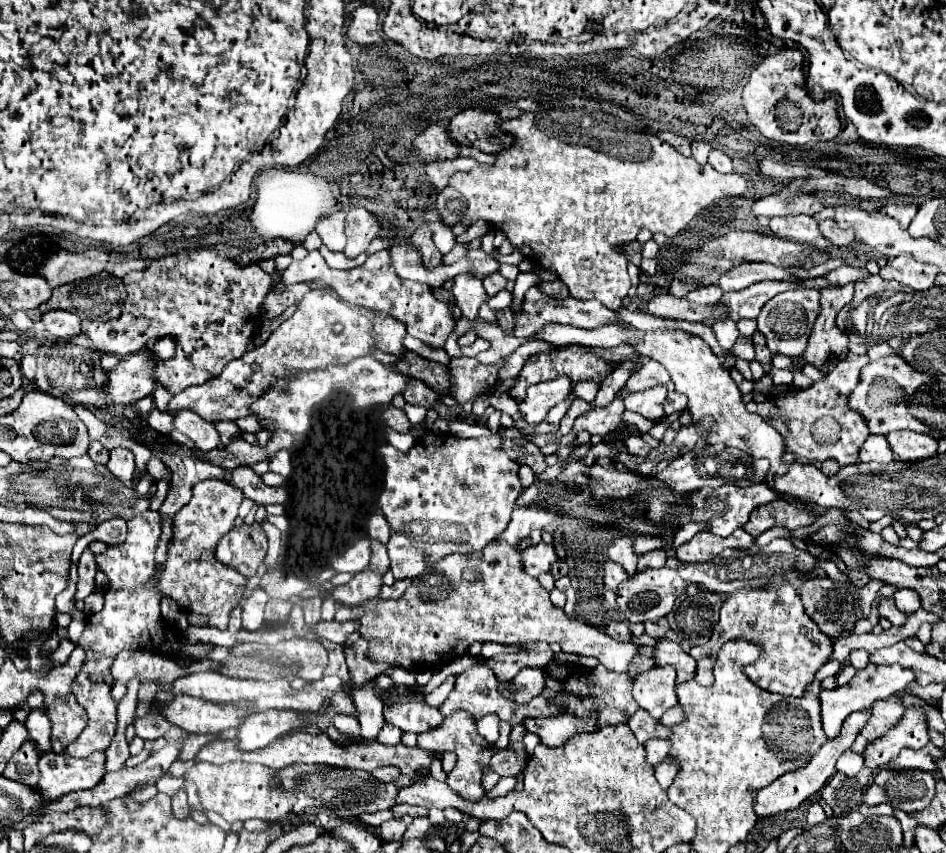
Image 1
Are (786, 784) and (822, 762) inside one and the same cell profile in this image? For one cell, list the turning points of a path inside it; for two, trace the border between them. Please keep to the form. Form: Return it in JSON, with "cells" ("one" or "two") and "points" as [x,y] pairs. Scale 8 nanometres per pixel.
{"cells":"one","points":[[804,776]]}

